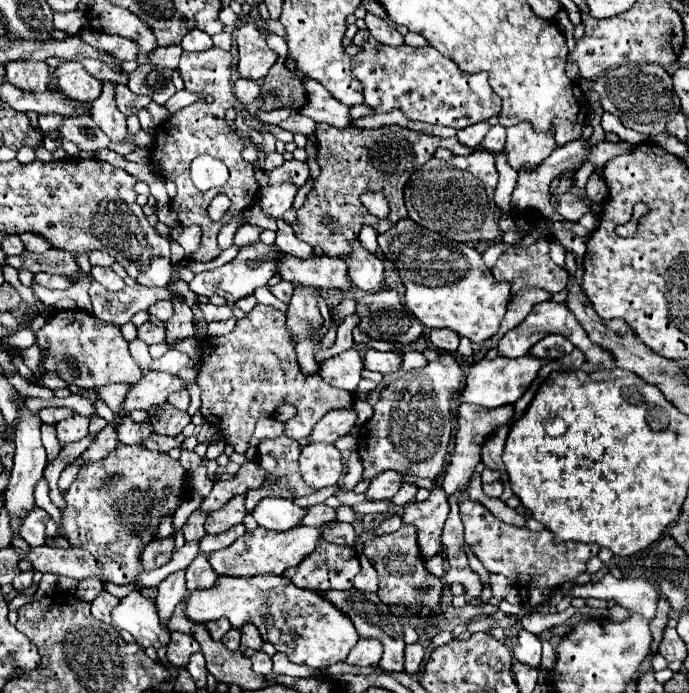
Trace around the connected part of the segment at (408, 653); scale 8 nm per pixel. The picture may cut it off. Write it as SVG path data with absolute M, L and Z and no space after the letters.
M413 643L413 645L407 645L405 647L405 671L409 675L413 673L419 673L421 671L421 661L423 661L423 647L419 643Z

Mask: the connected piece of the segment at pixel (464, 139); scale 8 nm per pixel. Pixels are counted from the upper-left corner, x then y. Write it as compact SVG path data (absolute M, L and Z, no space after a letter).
M479 121L479 125L457 131L457 139L467 147L477 147L489 129L491 129L489 121Z

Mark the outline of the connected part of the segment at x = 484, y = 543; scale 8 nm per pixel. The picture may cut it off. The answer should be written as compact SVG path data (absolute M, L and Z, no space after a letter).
M467 497L459 501L461 521L465 525L465 543L471 547L473 555L483 563L489 573L503 573L507 577L519 577L517 585L521 589L523 605L537 607L551 597L551 591L565 581L573 581L577 575L585 573L585 565L591 557L599 553L597 545L587 543L553 543L549 531L533 533L529 529L519 529L515 525L499 521L487 507Z

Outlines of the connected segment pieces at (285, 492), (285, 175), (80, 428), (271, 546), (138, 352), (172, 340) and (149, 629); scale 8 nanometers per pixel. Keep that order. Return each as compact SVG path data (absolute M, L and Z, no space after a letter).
M285 435L281 437L275 437L275 439L261 439L259 445L257 445L257 455L259 455L259 467L265 471L265 485L259 487L259 489L249 489L247 491L247 509L253 511L255 503L263 497L285 497L285 499L291 499L291 501L297 501L299 497L303 495L309 495L316 489L311 489L310 486L301 479L299 475L299 467L297 467L297 457L301 453L301 447L295 439L289 439Z
M291 159L291 161L285 161L281 167L273 169L269 173L269 183L279 183L279 181L293 181L295 185L303 185L309 177L309 167L305 161L297 161L297 159Z
M73 415L69 419L63 419L57 423L57 437L61 441L61 445L65 443L73 443L79 441L87 435L87 427L89 427L89 419L81 417L81 415Z
M335 519L335 521L323 523L319 527L297 525L287 531L271 531L265 527L257 527L253 531L247 531L235 543L231 543L231 547L211 553L209 555L211 567L215 569L217 575L231 575L231 577L253 577L253 575L263 575L263 573L283 575L285 569L297 567L297 563L301 563L309 553L313 553L317 549L317 543L323 539L325 527L331 527L335 523L339 523L339 521Z
M135 339L133 343L129 343L129 349L131 349L131 355L133 355L135 363L139 365L139 369L141 369L143 373L147 373L147 371L151 369L151 363L153 363L153 359L151 359L151 355L149 355L149 351L147 351L147 345L145 345L143 341Z
M173 301L173 307L175 307L175 315L165 323L165 331L167 331L165 343L169 347L175 347L175 343L179 343L183 339L195 337L193 321L191 321L193 319L191 309L181 301Z
M133 589L127 597L123 597L111 611L111 617L113 625L129 631L141 647L159 649L169 643L169 633L159 625L155 601L143 597L139 589Z

